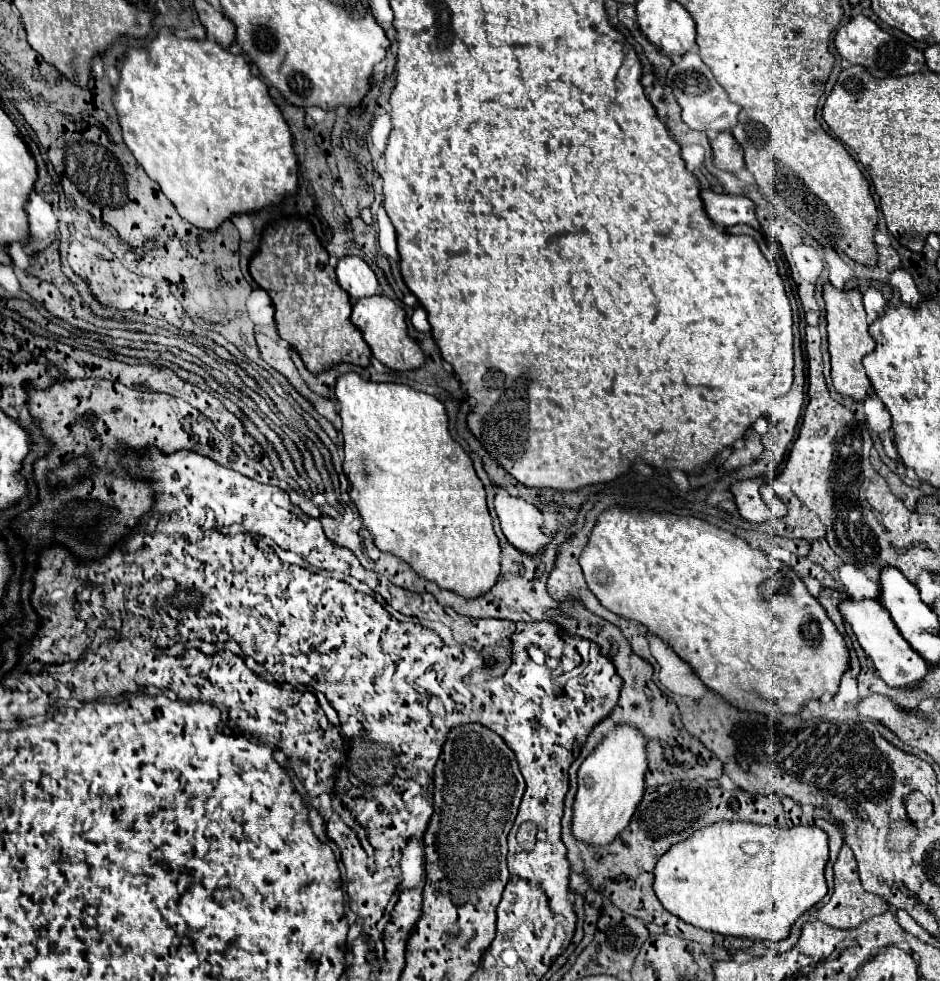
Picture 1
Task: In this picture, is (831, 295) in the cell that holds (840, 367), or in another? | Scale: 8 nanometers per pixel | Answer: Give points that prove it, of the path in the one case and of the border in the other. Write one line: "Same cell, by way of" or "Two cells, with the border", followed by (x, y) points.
Same cell, by way of (838, 331)

